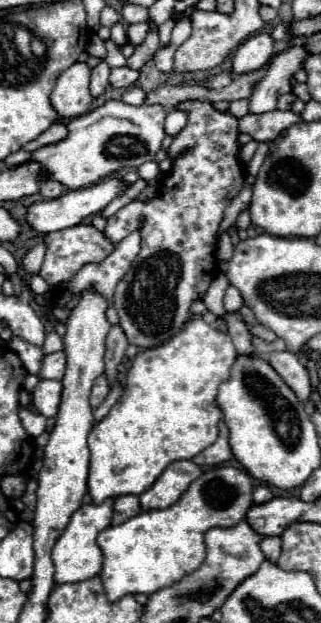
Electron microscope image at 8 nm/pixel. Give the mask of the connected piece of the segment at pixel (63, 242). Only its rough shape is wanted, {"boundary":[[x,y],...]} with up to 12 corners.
{"boundary":[[93,225],[45,237],[39,275],[69,281],[83,265],[99,263],[113,243]]}

